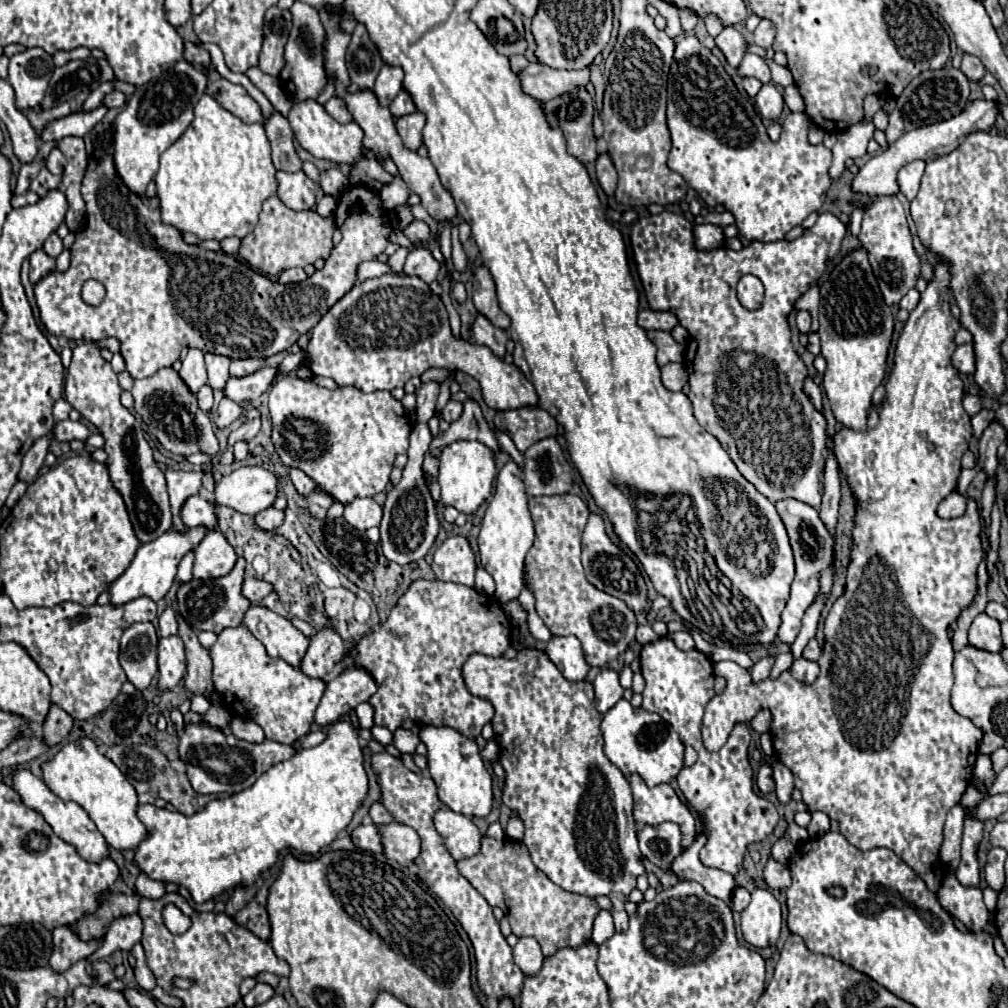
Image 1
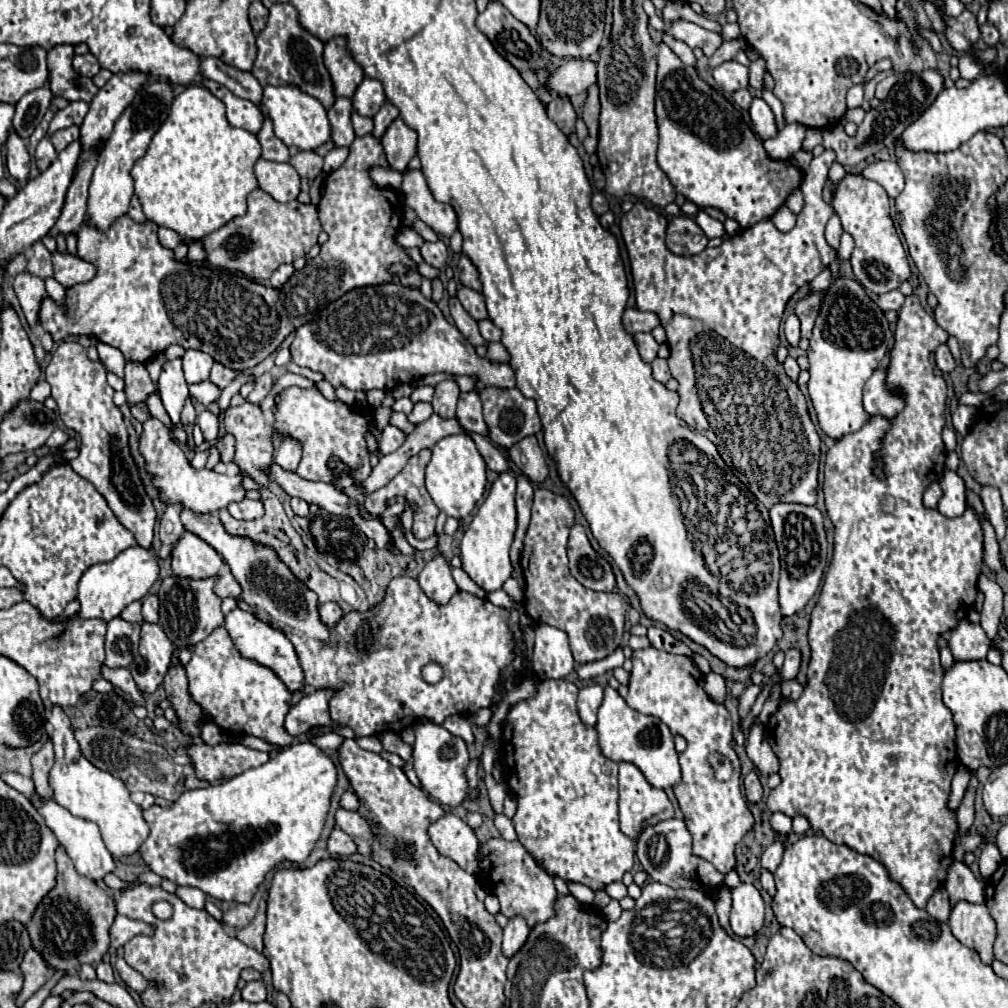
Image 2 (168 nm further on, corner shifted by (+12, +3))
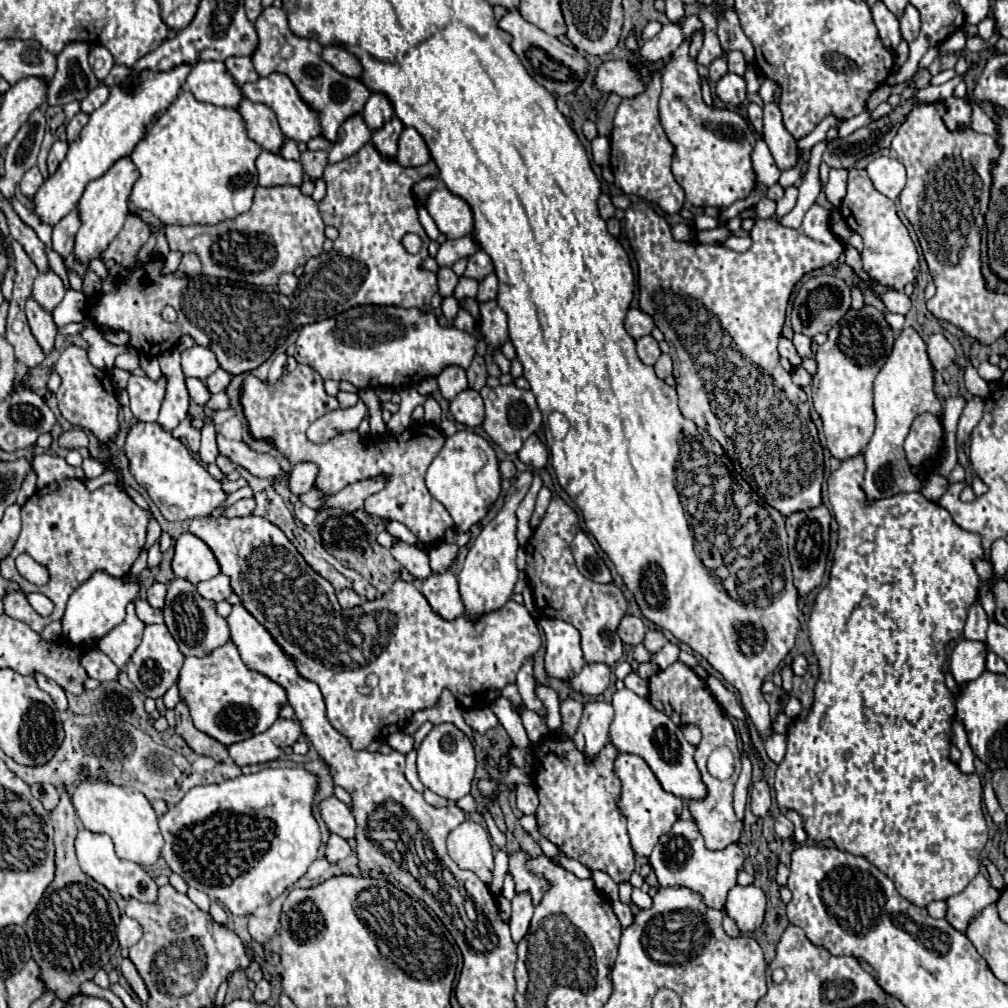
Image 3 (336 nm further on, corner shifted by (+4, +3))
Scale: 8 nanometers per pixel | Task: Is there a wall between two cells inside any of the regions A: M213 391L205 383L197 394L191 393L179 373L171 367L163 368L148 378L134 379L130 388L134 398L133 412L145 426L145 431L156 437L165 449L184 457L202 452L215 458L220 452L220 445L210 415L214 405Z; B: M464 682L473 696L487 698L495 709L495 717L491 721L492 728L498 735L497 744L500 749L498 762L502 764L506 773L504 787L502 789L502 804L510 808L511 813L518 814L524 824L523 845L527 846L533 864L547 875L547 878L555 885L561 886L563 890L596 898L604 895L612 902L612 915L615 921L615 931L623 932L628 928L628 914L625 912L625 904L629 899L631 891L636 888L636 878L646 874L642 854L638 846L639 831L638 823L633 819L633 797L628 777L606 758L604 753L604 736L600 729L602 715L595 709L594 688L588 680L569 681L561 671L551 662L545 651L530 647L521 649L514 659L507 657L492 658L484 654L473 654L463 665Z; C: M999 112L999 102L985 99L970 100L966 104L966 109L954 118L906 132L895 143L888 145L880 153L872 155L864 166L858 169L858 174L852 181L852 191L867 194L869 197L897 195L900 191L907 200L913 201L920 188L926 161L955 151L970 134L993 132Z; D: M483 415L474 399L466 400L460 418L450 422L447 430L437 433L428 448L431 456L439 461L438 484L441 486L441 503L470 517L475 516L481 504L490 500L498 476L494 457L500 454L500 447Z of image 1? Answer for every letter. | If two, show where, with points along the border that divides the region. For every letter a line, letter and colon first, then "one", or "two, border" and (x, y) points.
A: two, border (196, 394), (197, 406), (209, 415)
B: one
C: two, border (925, 161), (923, 159), (914, 159), (896, 174), (896, 182), (900, 190)
D: two, border (494, 456), (481, 441), (459, 439), (449, 443), (440, 452), (438, 457)

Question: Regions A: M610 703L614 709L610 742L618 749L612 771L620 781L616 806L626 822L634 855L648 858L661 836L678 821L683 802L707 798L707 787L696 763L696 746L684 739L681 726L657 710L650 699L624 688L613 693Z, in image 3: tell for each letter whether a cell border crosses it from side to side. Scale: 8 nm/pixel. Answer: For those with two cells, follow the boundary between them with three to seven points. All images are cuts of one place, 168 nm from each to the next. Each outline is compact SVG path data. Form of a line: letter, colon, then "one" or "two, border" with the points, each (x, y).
A: two, border (618, 752), (637, 754), (650, 768), (660, 785), (683, 801)

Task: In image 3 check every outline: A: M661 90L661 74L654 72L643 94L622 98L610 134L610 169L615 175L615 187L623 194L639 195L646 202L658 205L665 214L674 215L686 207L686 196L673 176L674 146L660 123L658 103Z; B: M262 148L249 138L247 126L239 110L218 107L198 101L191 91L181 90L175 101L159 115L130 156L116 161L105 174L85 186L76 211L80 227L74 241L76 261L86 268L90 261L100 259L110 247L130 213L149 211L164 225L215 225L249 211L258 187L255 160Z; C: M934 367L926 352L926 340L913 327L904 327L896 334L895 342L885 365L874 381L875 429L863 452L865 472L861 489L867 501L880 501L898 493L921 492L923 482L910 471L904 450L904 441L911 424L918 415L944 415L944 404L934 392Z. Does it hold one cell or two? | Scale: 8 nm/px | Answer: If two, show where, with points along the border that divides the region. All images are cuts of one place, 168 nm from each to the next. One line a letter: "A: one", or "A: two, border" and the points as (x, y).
A: one
B: two, border (130, 156), (129, 159), (138, 172), (128, 194), (131, 211)
C: one

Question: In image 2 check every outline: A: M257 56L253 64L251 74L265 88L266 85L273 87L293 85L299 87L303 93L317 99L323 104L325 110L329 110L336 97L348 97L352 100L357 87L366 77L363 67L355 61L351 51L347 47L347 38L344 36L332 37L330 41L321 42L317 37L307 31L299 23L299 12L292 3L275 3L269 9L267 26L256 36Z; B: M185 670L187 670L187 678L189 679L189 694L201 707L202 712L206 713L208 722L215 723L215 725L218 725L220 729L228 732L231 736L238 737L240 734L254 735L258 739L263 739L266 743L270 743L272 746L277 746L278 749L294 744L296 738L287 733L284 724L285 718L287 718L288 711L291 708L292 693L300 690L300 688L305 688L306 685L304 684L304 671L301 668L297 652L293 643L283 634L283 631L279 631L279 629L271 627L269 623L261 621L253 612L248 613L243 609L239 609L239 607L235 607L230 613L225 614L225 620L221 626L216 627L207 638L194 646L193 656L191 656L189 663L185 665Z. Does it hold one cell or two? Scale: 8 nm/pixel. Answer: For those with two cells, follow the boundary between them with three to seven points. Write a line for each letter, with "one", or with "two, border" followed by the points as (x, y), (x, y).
A: two, border (324, 42), (323, 63), (330, 79), (332, 92), (336, 96)
B: two, border (223, 624), (232, 642), (244, 656), (253, 658), (268, 666), (292, 692)

